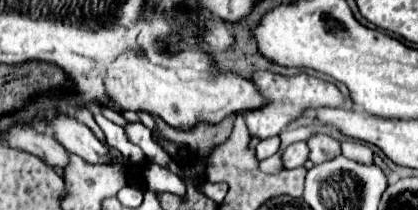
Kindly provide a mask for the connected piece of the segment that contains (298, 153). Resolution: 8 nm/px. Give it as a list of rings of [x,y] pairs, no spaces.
[[[297,141],[297,143],[289,145],[289,147],[285,149],[285,153],[283,153],[283,165],[285,165],[285,169],[301,167],[307,159],[309,159],[307,141]]]

